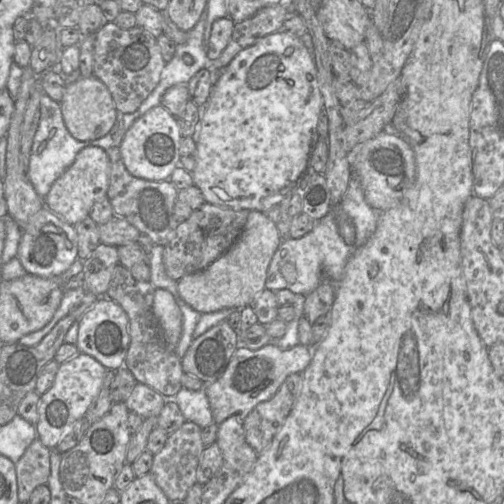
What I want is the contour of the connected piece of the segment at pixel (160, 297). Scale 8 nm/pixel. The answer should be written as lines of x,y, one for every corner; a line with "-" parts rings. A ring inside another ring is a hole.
166,289
154,290
153,313
167,346
174,350
182,333
182,313
174,295

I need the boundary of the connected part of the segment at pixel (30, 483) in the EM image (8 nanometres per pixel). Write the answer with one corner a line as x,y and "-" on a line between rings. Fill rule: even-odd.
37,437
16,462
19,503
28,503
33,490
48,483
50,476
50,449

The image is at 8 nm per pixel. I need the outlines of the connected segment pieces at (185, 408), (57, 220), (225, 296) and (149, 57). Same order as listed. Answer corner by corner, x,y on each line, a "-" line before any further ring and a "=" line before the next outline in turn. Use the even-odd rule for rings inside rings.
182,387
175,395
175,399
187,421
194,422
201,428
215,423
204,389
196,391
=
43,207
30,217
22,229
17,258
27,273
43,278
59,277
78,258
77,233
73,225
=
250,211
240,236
223,255
206,269
187,274
177,281
180,297
201,314
225,308
241,310
251,305
265,289
267,271
281,241
276,224
266,213
=
106,22
96,32
93,75
106,86
119,112
133,113
139,108
158,85
165,65
156,38
138,26
121,29

